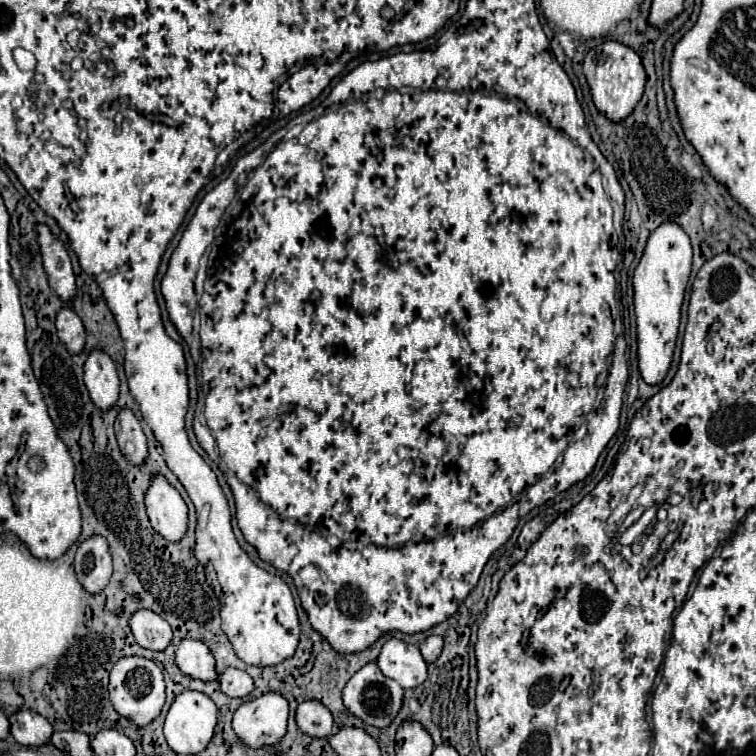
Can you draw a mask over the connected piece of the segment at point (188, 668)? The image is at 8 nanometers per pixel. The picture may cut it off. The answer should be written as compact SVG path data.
M181 639L175 651L175 663L185 675L193 679L211 681L217 677L215 657L209 651L209 647L199 639Z

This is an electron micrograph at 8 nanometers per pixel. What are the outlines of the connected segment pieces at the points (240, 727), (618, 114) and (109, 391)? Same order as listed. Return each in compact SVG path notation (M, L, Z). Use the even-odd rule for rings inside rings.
M269 691L237 707L233 715L233 731L245 745L275 745L287 731L289 705L281 693Z
M605 41L593 47L583 61L583 73L587 77L593 103L601 113L605 113L611 121L621 121L631 113L631 109L639 103L645 87L645 69L637 51L619 41Z
M93 349L83 369L91 401L101 409L113 407L119 397L119 377L111 357L103 349Z

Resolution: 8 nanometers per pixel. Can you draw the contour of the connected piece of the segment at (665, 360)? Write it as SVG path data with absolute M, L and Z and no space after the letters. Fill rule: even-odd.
M661 223L647 239L643 257L633 273L635 319L639 341L639 371L645 383L659 385L671 365L685 287L691 275L691 243L677 223Z

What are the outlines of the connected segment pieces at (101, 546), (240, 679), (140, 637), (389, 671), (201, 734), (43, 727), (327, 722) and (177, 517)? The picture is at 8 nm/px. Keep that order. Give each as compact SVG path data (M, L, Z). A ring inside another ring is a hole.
M91 535L75 551L77 579L89 593L99 593L111 579L111 553L103 535Z
M229 667L219 675L219 687L227 697L245 697L253 691L253 679L245 671Z
M139 609L131 615L129 627L133 631L135 641L153 651L163 651L171 643L171 627L169 623L151 609Z
M397 637L385 641L377 657L377 665L387 677L395 679L403 689L417 687L427 679L427 663L419 647L405 643Z
M183 691L173 699L171 709L167 711L163 733L165 733L165 739L167 739L169 747L175 753L181 753L181 755L193 753L195 755L195 753L201 753L207 747L207 743L211 741L215 723L217 723L217 707L215 707L215 703L205 693Z
M19 709L9 717L9 733L19 745L39 747L45 741L49 741L53 727L39 713L33 713L29 709Z
M315 699L299 703L295 719L299 729L303 729L303 733L311 737L329 737L333 731L331 711L321 701L315 701Z
M161 473L151 475L151 485L147 487L147 493L145 493L145 507L153 529L161 537L165 537L167 541L179 541L179 537L183 537L183 533L187 531L187 505L179 495L179 491Z

